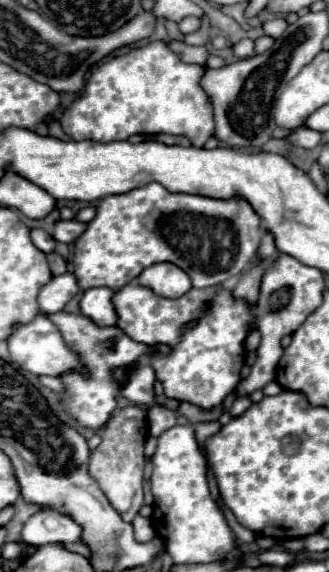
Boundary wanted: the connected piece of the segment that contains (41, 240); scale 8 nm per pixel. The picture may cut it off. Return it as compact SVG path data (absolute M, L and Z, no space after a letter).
M40 228L38 230L32 230L32 242L44 254L54 252L54 246L56 246L56 240L46 230L40 230Z

